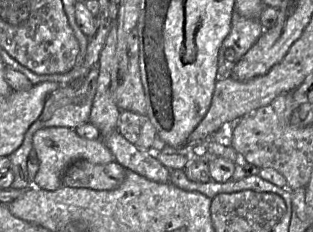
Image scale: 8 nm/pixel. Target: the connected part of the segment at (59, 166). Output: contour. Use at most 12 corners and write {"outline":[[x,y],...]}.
{"outline":[[74,129],[36,131],[39,170],[33,186],[63,185],[78,160],[115,160],[102,138],[82,138]]}

